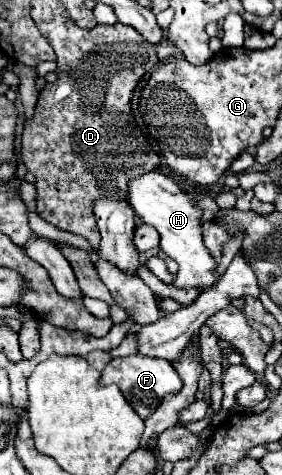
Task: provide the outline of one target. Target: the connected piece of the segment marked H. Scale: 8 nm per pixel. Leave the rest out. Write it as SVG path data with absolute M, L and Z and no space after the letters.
M147 172L129 184L129 202L145 224L157 228L161 234L161 250L177 262L179 272L175 278L177 288L211 288L219 278L215 276L217 262L203 244L203 212L169 176L163 172Z

